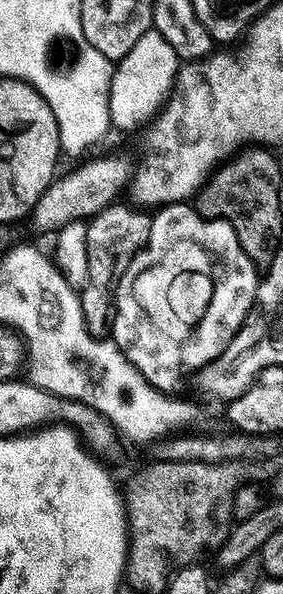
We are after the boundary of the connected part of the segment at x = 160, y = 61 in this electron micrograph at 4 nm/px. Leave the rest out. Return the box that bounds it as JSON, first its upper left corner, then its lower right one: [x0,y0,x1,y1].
[108,30,179,132]

